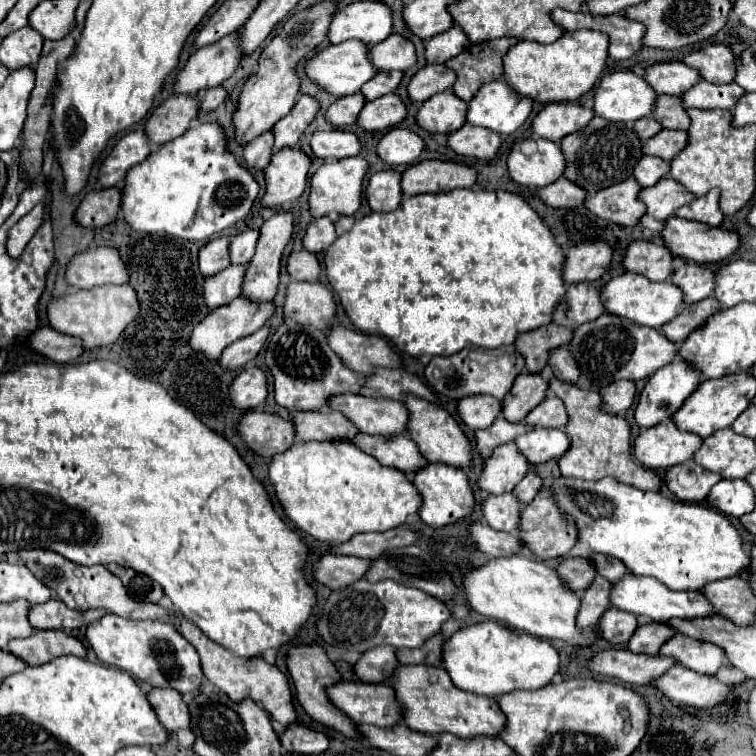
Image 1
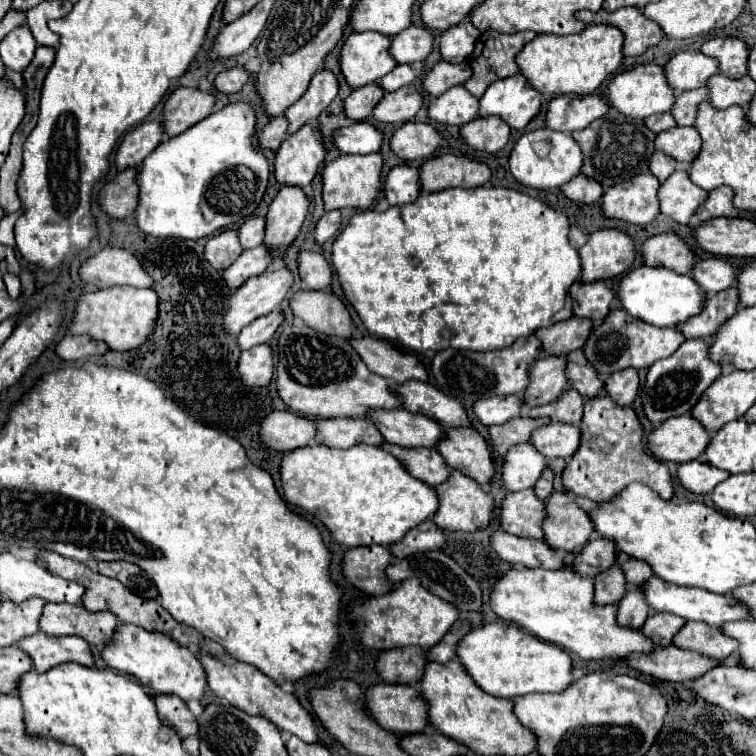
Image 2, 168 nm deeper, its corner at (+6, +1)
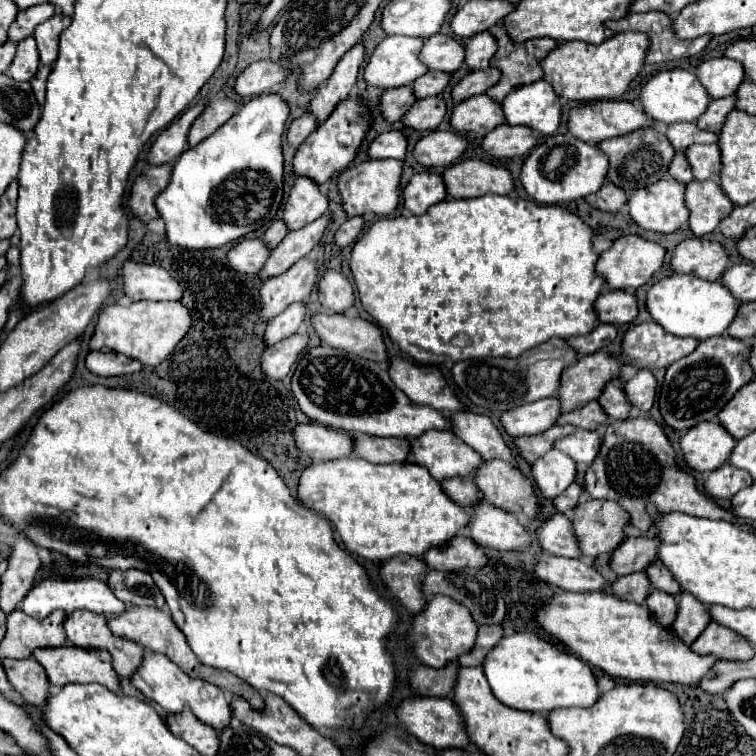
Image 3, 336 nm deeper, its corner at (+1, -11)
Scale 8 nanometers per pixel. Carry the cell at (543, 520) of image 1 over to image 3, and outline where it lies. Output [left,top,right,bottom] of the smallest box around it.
[574,500,630,556]

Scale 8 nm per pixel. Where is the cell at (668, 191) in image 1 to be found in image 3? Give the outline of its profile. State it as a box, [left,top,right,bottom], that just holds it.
[686,180,734,236]

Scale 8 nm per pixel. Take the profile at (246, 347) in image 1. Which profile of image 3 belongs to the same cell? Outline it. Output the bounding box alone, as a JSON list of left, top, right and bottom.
[264,302,306,346]

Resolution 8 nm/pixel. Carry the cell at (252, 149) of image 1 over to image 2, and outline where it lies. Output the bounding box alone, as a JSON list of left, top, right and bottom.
[257,116,287,152]

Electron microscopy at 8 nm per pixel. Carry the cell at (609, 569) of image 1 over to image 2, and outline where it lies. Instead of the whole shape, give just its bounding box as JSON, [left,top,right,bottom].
[617,552,653,586]

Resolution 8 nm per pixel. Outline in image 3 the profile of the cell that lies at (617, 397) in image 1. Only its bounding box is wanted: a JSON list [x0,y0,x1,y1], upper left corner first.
[624,368,656,412]

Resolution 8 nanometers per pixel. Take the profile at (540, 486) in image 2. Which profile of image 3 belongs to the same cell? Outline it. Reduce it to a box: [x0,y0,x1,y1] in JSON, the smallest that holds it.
[554,482,584,512]

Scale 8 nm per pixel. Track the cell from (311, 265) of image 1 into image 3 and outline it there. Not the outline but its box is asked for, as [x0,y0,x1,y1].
[318,270,354,314]

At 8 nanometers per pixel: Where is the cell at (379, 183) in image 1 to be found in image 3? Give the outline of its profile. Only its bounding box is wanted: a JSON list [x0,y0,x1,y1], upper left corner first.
[404,172,448,214]

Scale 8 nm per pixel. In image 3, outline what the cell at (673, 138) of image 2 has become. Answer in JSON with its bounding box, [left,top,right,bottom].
[686,144,722,180]

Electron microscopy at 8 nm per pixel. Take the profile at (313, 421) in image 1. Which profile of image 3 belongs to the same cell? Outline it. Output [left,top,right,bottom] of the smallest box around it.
[354,434,410,464]

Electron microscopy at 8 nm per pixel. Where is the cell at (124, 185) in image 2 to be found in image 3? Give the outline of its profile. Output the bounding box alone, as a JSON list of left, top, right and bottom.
[128,164,172,222]

